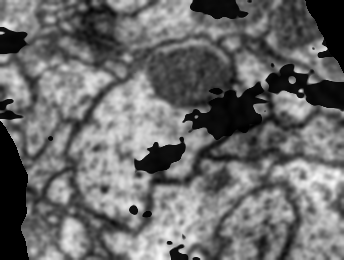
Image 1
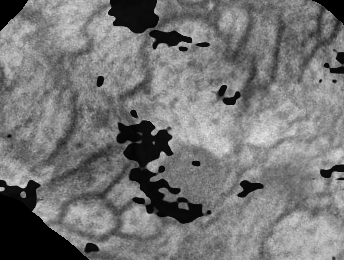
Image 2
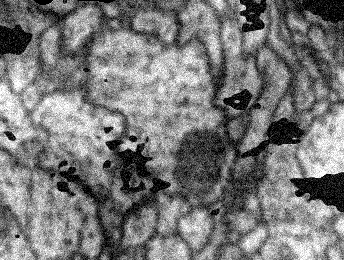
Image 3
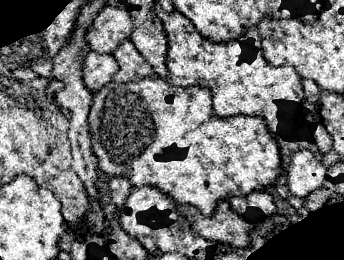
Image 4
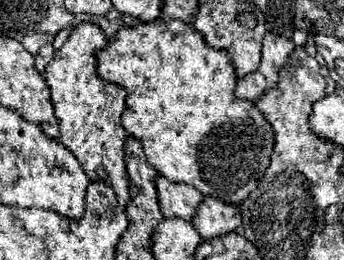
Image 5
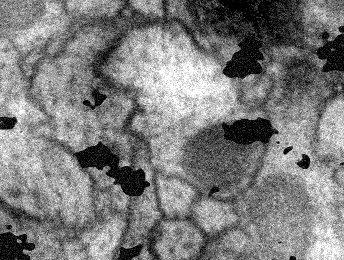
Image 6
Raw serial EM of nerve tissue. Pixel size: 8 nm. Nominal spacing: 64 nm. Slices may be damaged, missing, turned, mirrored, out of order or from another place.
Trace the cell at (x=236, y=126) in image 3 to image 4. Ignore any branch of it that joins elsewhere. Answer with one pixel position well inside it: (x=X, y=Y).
(x=119, y=187)

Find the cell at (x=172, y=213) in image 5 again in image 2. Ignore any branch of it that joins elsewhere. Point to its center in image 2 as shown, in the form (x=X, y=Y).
(x=133, y=186)

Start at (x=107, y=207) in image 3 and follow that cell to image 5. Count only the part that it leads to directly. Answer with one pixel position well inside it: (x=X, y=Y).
(x=89, y=110)

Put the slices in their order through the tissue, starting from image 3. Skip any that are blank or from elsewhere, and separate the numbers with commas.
3, 4, 2, 1, 6, 5

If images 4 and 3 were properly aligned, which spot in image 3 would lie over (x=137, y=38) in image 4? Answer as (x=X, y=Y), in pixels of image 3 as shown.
(x=151, y=225)

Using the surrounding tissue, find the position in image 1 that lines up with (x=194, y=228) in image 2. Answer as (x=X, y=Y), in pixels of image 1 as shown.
(x=212, y=38)

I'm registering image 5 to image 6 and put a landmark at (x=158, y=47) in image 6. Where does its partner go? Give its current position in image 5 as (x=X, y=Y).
(x=149, y=47)

